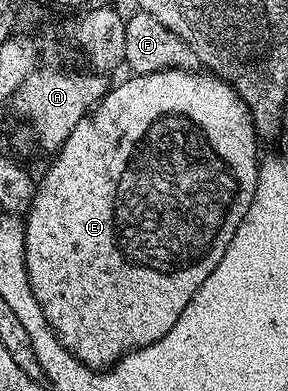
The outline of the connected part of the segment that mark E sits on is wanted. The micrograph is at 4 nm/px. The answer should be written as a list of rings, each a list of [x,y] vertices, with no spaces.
[[[170,67],[168,71],[131,75],[124,83],[119,83],[116,87],[114,84],[107,96],[88,115],[83,116],[81,121],[77,121],[62,147],[54,152],[52,159],[55,160],[44,173],[43,180],[38,180],[31,206],[25,212],[23,237],[29,285],[60,343],[92,369],[110,368],[129,352],[142,349],[165,337],[165,333],[169,333],[169,329],[177,325],[181,309],[185,309],[185,305],[193,301],[193,293],[201,289],[205,277],[209,277],[209,273],[217,269],[221,257],[225,257],[225,249],[229,249],[229,241],[233,241],[233,233],[237,233],[237,225],[241,225],[245,213],[249,213],[249,205],[257,189],[261,162],[261,155],[258,155],[261,139],[255,134],[253,117],[234,87],[218,75],[194,75],[195,73],[191,69]]]

